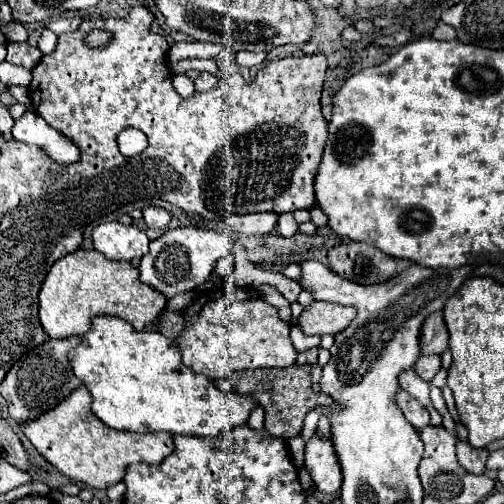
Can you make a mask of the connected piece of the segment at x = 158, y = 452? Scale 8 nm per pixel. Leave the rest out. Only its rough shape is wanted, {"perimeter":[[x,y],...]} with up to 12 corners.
{"perimeter":[[74,390],[22,424],[36,450],[76,482],[118,484],[130,464],[160,464],[170,432],[104,426]]}

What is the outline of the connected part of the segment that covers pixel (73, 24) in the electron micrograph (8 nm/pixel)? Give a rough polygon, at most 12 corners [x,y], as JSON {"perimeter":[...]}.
{"perimeter":[[82,18],[52,20],[46,28],[54,34],[72,32],[80,26]]}

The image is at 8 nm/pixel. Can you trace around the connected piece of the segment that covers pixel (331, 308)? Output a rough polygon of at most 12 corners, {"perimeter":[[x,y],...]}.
{"perimeter":[[312,302],[298,318],[304,334],[338,334],[356,308]]}

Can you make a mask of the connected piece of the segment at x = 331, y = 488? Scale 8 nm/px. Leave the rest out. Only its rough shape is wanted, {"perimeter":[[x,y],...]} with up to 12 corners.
{"perimeter":[[330,440],[306,444],[316,492],[336,494],[342,474]]}

